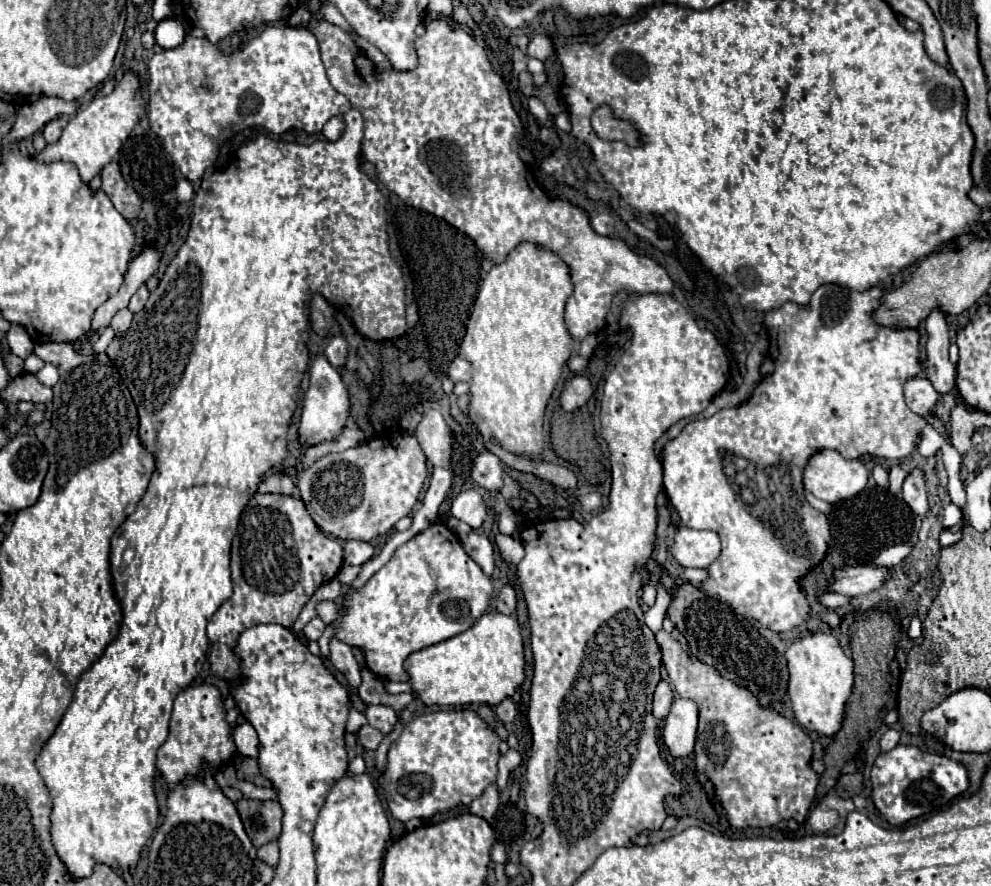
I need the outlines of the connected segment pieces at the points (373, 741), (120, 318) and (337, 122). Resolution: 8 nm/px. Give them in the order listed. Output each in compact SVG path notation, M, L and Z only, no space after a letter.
M362 725L360 727L360 731L357 733L358 741L360 741L360 745L366 749L366 751L374 751L378 745L380 745L380 741L384 739L384 735L378 731L378 729L374 729L374 727L370 727L370 725Z
M120 309L114 317L112 317L112 323L110 323L110 327L116 331L116 333L122 333L122 331L126 331L128 327L130 327L130 321L132 321L132 311L130 309Z
M334 117L334 119L330 119L330 121L324 125L322 135L324 135L326 139L330 139L330 141L336 141L336 139L342 135L342 131L344 131L344 119L342 119L342 117Z

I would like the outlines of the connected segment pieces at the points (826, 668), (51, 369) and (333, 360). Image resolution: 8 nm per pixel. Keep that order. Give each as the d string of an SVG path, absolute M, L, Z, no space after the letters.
M810 631L806 637L788 645L784 659L788 663L788 695L796 721L820 735L832 737L842 723L844 705L852 693L854 667L852 659L842 651L840 641L822 631Z
M46 363L38 373L36 373L36 379L46 385L46 387L54 387L54 383L58 381L58 369L52 365L52 363Z
M338 335L338 337L334 337L328 343L324 355L326 355L326 359L330 361L332 367L344 367L344 363L346 363L346 349L348 349L348 345L346 345L344 337Z

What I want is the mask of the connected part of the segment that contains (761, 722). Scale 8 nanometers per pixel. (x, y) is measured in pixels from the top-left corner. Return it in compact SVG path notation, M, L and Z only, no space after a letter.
M660 629L656 633L656 641L662 649L662 663L668 671L670 683L676 687L680 697L688 697L698 705L698 737L696 737L696 767L704 773L716 787L716 795L720 797L722 807L728 813L728 821L732 827L772 827L782 819L796 819L804 823L810 811L810 805L816 797L818 775L810 767L812 759L812 739L804 733L804 729L790 719L776 713L772 707L762 707L756 695L730 681L724 679L716 667L698 661L690 651L686 651L680 641L676 641L668 631Z

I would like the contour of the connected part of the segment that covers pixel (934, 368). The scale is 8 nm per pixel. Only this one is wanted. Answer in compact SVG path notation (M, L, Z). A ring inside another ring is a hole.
M934 309L924 323L924 331L928 335L928 343L926 343L928 379L932 381L938 393L948 393L954 387L956 367L948 361L950 339L948 339L946 313L942 309Z

